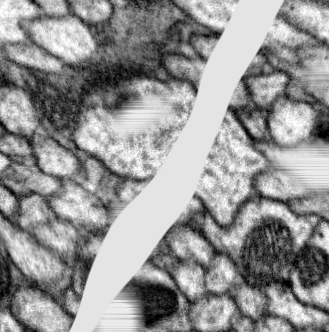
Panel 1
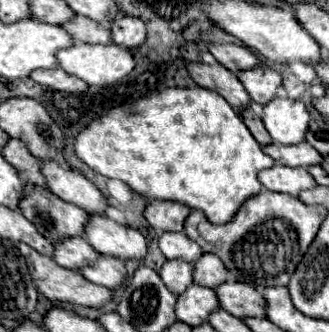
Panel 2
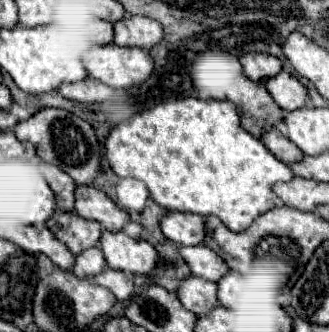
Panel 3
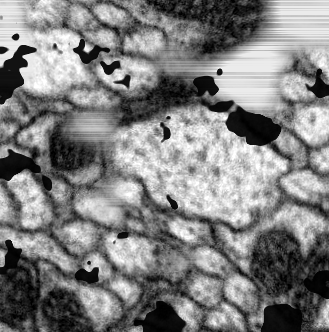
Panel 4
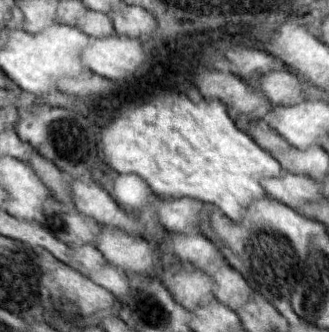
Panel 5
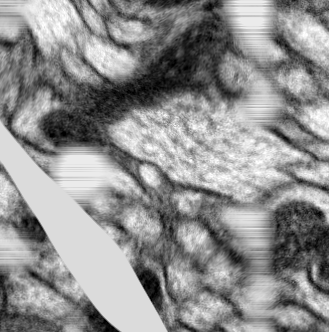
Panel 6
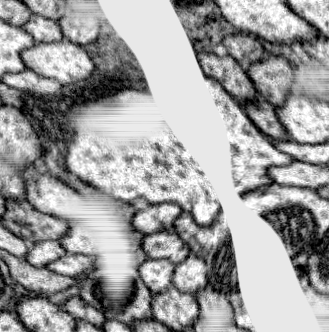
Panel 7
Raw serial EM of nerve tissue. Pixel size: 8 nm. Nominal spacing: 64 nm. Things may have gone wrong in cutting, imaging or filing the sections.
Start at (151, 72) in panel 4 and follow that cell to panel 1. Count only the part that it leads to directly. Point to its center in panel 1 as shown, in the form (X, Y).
(68, 39)

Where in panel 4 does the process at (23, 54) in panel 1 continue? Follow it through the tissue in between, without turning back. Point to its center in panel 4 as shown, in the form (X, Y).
(101, 99)

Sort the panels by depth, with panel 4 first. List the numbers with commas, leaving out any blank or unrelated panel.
4, 3, 5, 6, 2, 7, 1

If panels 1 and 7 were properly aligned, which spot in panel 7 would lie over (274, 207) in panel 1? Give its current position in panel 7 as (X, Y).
(293, 192)

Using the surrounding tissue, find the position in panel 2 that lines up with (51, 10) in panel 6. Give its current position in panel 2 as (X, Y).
(25, 48)

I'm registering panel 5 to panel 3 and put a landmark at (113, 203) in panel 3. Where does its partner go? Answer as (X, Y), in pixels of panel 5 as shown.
(115, 204)

